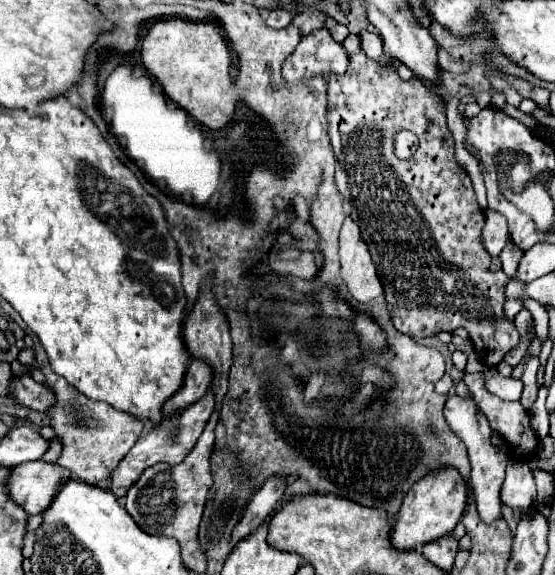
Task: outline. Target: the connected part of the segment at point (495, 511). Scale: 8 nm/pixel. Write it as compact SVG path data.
M451 394L445 404L445 420L449 428L465 442L467 452L469 452L469 462L471 462L471 486L475 492L475 504L479 510L479 516L483 522L493 522L495 518L501 516L501 484L505 478L505 464L507 456L501 450L495 450L491 444L491 426L481 412L477 412L477 404L473 404L473 396L459 396Z

